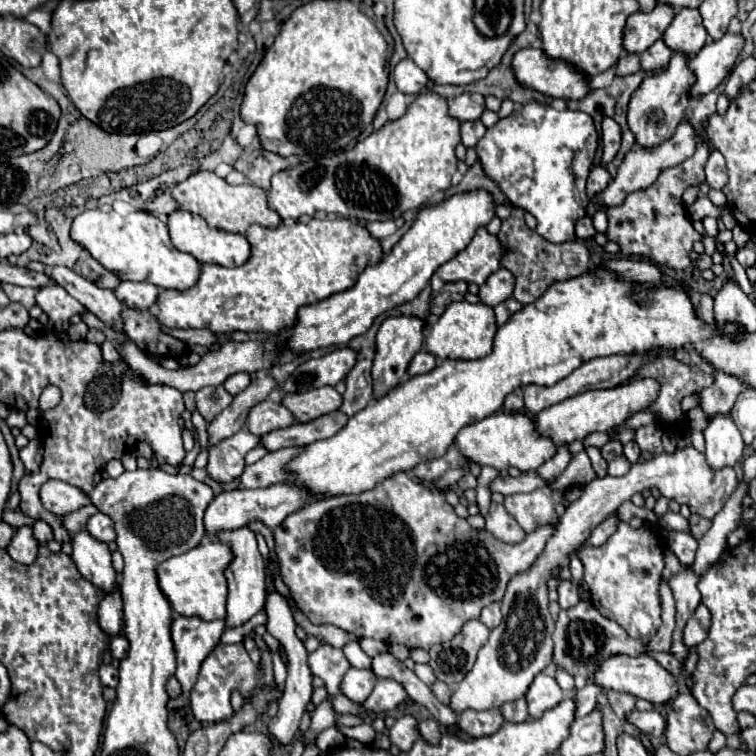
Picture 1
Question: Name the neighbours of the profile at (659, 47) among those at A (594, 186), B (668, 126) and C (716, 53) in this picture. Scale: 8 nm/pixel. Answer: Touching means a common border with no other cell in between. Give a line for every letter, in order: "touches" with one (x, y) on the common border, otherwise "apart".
A: apart
B: touches (668, 61)
C: apart

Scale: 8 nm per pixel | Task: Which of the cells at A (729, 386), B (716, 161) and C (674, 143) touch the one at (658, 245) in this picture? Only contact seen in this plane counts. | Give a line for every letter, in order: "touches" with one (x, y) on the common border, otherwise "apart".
A: apart
B: touches (704, 166)
C: touches (658, 175)

